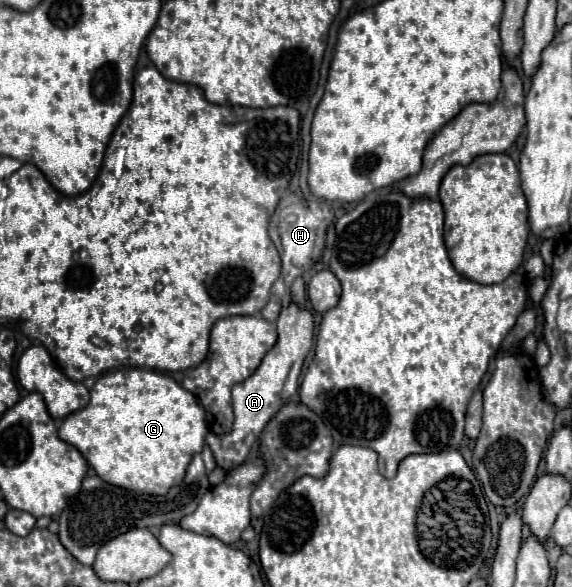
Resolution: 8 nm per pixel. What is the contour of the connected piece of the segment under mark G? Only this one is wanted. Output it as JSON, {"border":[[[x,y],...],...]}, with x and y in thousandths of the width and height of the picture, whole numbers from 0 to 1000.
{"border":[[[234,625],[175,639],[157,663],[157,687],[143,700],[119,707],[101,738],[108,751],[129,758],[150,779],[185,823],[252,843],[290,843],[297,830],[318,823],[336,779],[353,768],[364,724],[357,693],[332,666],[287,635]]]}

